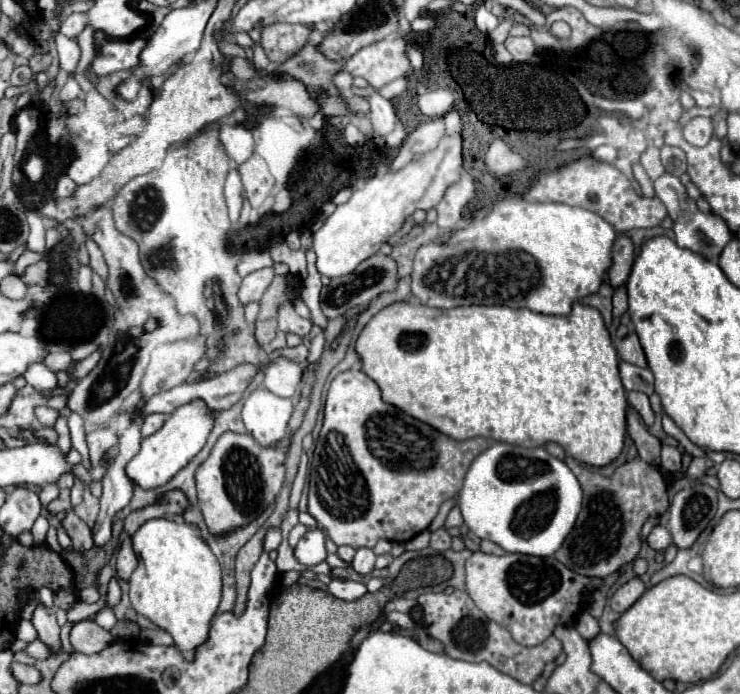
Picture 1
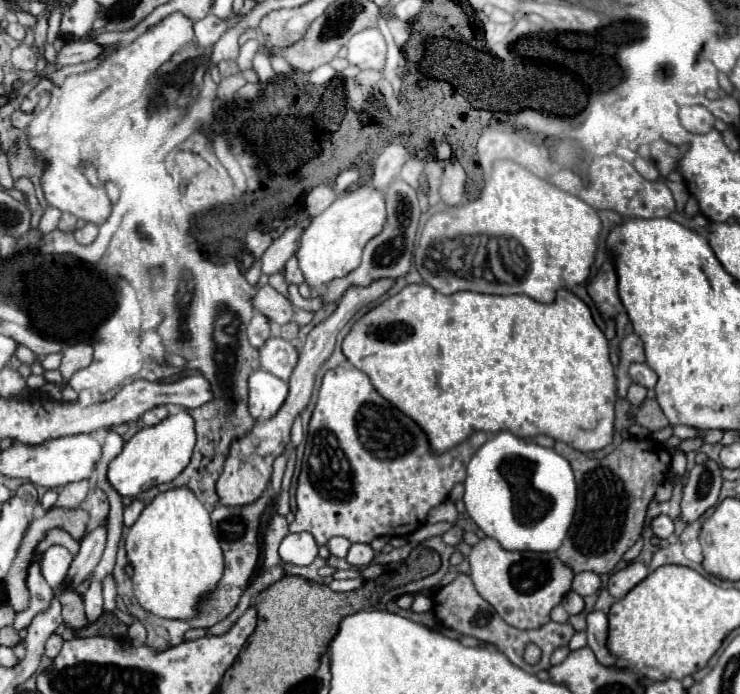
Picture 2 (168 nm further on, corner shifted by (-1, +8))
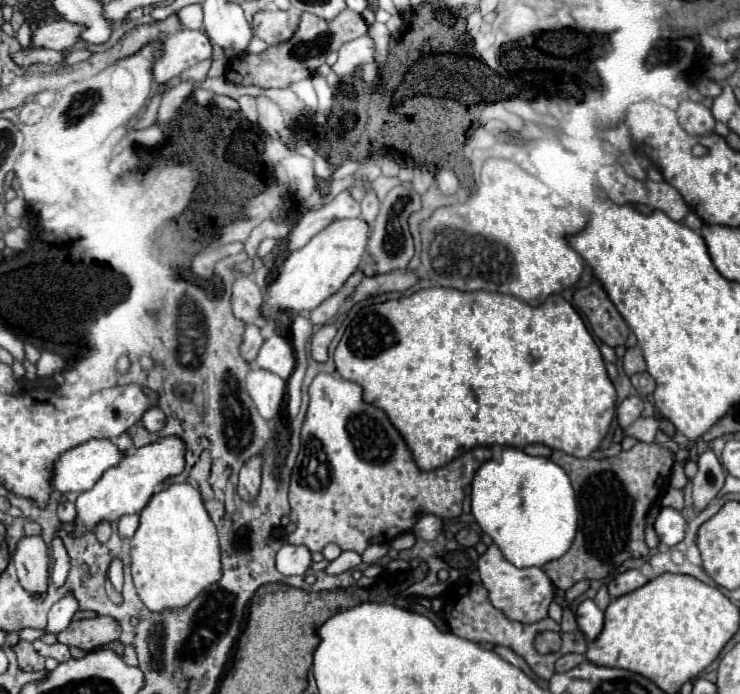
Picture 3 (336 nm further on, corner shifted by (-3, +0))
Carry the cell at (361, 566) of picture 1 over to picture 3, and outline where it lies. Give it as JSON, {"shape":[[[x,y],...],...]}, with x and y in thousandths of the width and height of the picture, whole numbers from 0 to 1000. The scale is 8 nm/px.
{"shape":[[[462,794],[451,808],[443,811],[443,817],[438,820],[438,826],[443,829],[459,829],[465,823],[473,823],[478,817],[484,817],[489,811],[486,800],[481,794]]]}

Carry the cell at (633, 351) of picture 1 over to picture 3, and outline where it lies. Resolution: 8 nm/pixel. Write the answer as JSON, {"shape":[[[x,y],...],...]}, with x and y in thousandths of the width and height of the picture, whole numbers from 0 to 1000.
{"shape":[[[854,500],[846,506],[846,512],[841,516],[842,533],[846,540],[857,540],[857,537],[868,537],[873,535],[873,520],[868,514],[865,500]]]}

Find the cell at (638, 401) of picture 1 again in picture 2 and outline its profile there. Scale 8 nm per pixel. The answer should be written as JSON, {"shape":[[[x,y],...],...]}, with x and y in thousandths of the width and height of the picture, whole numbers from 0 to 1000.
{"shape":[[[854,552],[851,561],[849,561],[849,578],[851,578],[854,584],[865,584],[870,575],[873,575],[873,561],[870,561],[868,555]]]}

